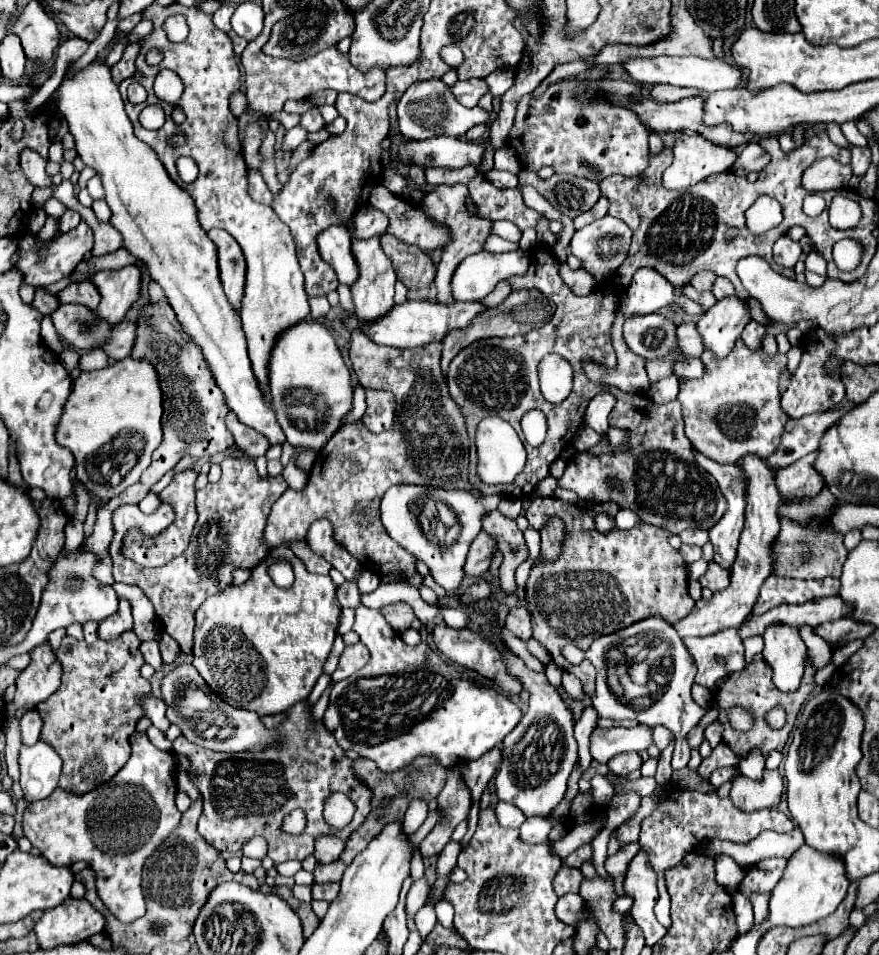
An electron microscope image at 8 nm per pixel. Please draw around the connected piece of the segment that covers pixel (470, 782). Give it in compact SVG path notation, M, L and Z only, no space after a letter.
M493 748L493 750L489 750L489 752L485 752L479 760L467 762L467 764L463 766L463 770L461 770L461 776L463 776L465 784L467 784L467 788L471 790L471 798L473 798L473 810L471 810L469 820L467 820L467 822L469 822L469 830L467 830L465 838L461 840L463 846L469 844L473 832L475 832L475 828L477 828L479 800L481 800L481 794L483 794L487 782L489 782L491 776L495 774L499 762L501 762L501 752L499 752L499 748Z

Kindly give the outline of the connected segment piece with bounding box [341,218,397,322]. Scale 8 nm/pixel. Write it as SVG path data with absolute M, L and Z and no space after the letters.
M345 218L341 220L341 224L349 230L351 234L351 248L353 248L353 256L357 260L359 266L359 278L357 282L351 286L351 294L353 294L353 306L355 306L355 314L365 320L377 320L379 316L383 316L385 312L391 310L393 302L393 286L395 286L395 270L389 262L389 258L385 256L385 252L381 250L381 236L373 236L367 240L361 240L355 236L355 226L353 226L353 218Z

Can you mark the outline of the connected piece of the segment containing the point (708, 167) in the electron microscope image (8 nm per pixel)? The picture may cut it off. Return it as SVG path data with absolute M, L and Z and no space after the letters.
M679 134L673 148L675 160L663 172L663 186L667 190L683 190L699 184L703 178L733 168L737 154L733 148L717 146L699 136Z

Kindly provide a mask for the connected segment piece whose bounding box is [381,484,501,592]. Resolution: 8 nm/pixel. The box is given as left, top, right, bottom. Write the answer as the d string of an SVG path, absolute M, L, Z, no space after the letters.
M417 484L391 486L381 500L381 520L389 536L429 566L433 580L453 592L465 578L463 564L473 538L481 532L483 516L497 508L501 496L475 496L469 490L447 490Z

